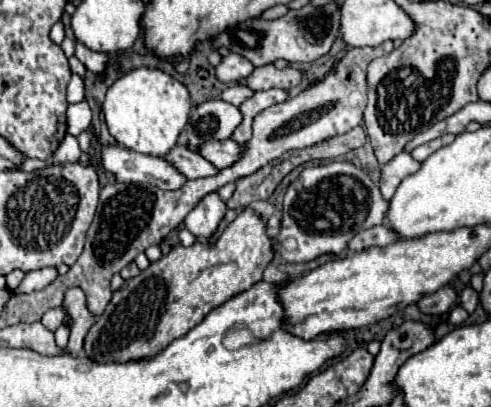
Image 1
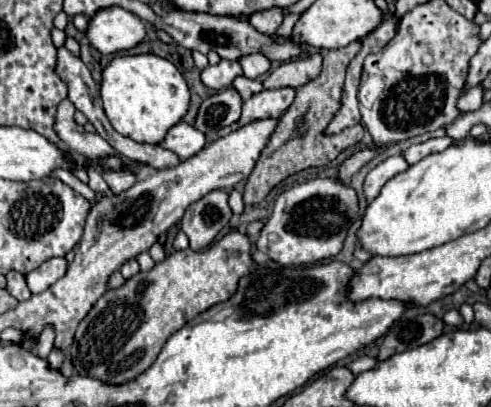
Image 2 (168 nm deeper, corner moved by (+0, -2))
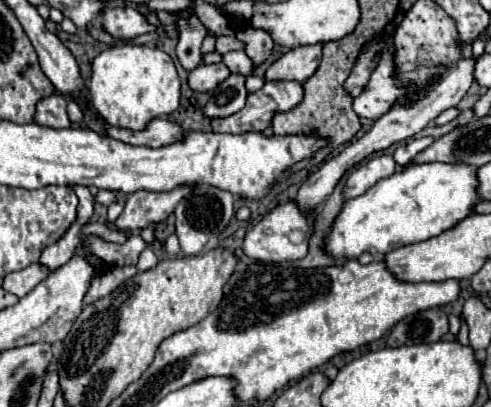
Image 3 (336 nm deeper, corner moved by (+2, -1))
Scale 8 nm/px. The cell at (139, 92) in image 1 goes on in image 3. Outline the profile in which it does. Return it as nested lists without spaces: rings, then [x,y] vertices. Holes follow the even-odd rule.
[[[112,46],[100,52],[92,62],[88,86],[92,106],[112,126],[130,126],[142,130],[150,118],[168,116],[180,106],[180,78],[172,58],[156,46]]]

